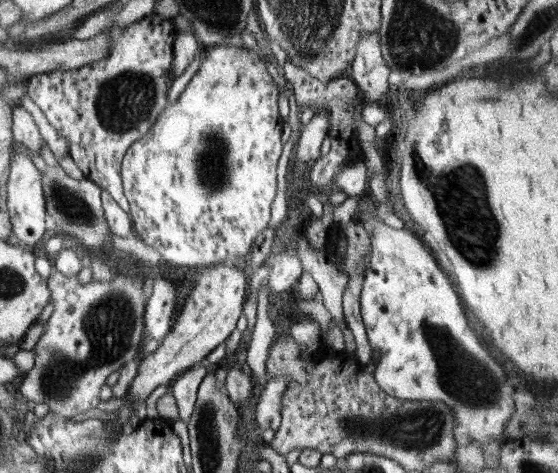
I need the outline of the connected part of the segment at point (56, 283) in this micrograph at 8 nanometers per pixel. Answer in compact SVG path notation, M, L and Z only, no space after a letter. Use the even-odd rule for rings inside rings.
M53 268L47 280L54 310L44 324L44 332L33 348L34 367L20 384L21 394L31 405L46 403L62 418L97 408L101 386L110 373L128 360L141 356L144 333L144 277L113 274L112 280L91 280L86 284L66 277ZM56 366L56 368L46 368Z

